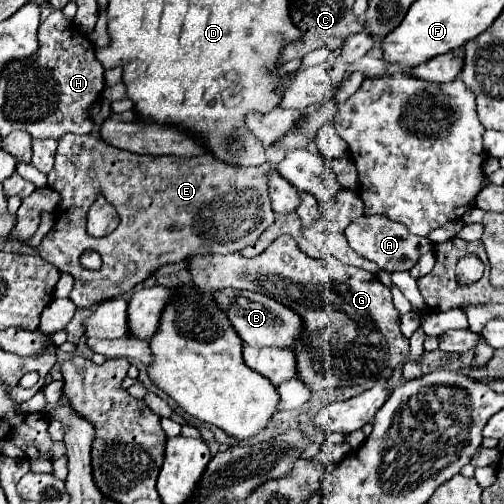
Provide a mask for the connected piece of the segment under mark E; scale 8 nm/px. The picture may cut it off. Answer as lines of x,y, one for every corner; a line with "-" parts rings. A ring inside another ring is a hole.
95,131
83,137
67,133
59,139
55,167
47,175
47,185
61,193
61,203
53,213
55,215
53,229
43,237
39,245
39,255
45,261
53,263
57,269
71,273
75,277
71,299
77,307
89,307
97,301
113,299
117,295
127,293
137,283
145,281
157,267
165,263
175,263
189,255
211,255
211,253
227,255
257,241
257,237
275,219
267,193
269,171
271,171
269,163
239,169
239,165
227,165
225,161
219,161
211,153
199,157
123,153
123,149
115,149
99,141
99,137
95,137
-
99,193
105,195
105,199
117,209
121,217
119,227
107,237
91,237
87,233
87,211
-
87,249
95,249
101,253
103,267
99,271
89,271
81,267
79,257

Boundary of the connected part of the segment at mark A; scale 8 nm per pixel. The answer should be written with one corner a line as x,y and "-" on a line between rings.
379,215
357,217
355,221
351,221
351,225
347,225
347,229
343,233
345,233
345,239
355,253
359,253
361,257
377,263
387,273
409,271
419,261
421,255
425,255
433,249
429,239
417,237
417,235
409,233
405,225
399,225
399,223
389,221
387,217
379,217

